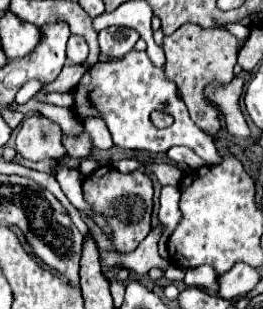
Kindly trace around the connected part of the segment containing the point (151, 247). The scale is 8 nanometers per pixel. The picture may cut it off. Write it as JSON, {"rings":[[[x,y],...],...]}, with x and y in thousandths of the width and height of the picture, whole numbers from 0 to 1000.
{"rings":[[[612,731],[582,738],[567,751],[567,764],[521,796],[521,809],[506,809],[490,822],[452,822],[452,816],[376,803],[384,854],[399,854],[399,861],[460,861],[460,867],[498,874],[521,893],[551,893],[574,867],[635,874],[643,848],[627,835],[612,835],[605,816],[597,816],[605,764],[612,764]]]}

